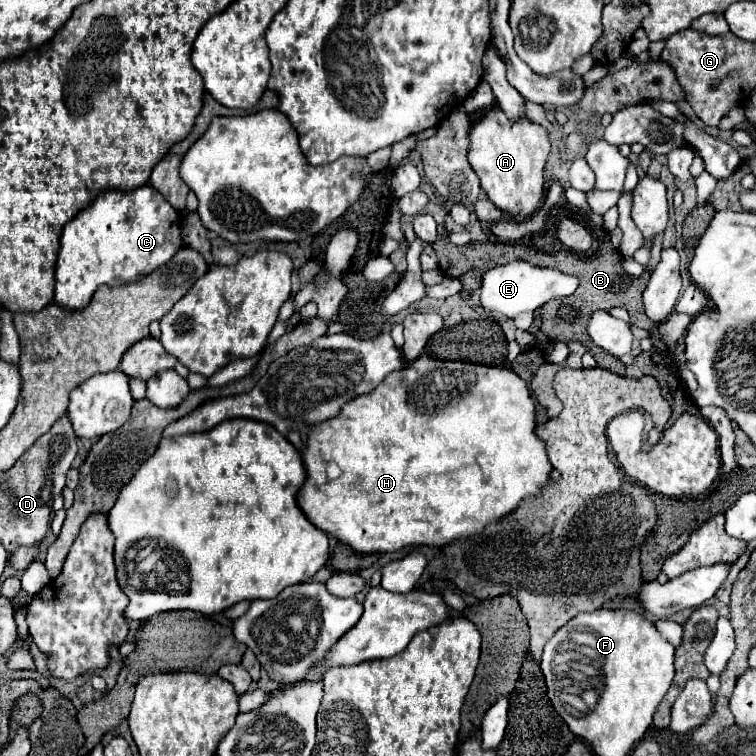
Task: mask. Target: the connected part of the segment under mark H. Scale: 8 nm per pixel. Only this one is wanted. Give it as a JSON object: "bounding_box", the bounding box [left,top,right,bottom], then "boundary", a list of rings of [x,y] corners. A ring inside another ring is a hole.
{"bounding_box":[296,355,552,553],"boundary":[[[420,355],[416,361],[410,361],[402,369],[388,373],[380,383],[380,387],[376,387],[372,393],[348,401],[336,417],[330,417],[324,423],[316,423],[316,427],[314,425],[310,427],[308,441],[302,451],[306,481],[304,487],[298,489],[296,501],[304,511],[304,515],[316,527],[334,535],[336,539],[350,545],[358,553],[390,553],[406,545],[442,547],[452,539],[460,539],[464,535],[476,535],[480,527],[486,527],[496,519],[502,519],[504,515],[508,515],[508,511],[514,511],[524,497],[540,493],[544,483],[550,479],[552,465],[548,463],[544,443],[534,435],[534,427],[536,427],[534,417],[536,417],[536,403],[530,397],[526,383],[514,371],[500,367],[476,367],[474,363],[440,363],[440,359]],[[328,463],[336,463],[340,467],[340,477],[336,479],[328,477],[326,473]]]}

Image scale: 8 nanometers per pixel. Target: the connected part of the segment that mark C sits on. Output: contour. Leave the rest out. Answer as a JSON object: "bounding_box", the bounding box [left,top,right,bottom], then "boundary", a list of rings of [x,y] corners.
{"bounding_box":[54,185,182,311],"boundary":[[[144,185],[134,191],[104,191],[100,197],[84,211],[80,211],[70,223],[66,223],[60,251],[56,261],[56,283],[54,283],[54,303],[66,311],[82,311],[88,307],[98,285],[124,285],[136,281],[144,273],[164,265],[166,261],[182,249],[180,235],[180,213],[170,207],[166,199],[160,197],[150,185]]]}

